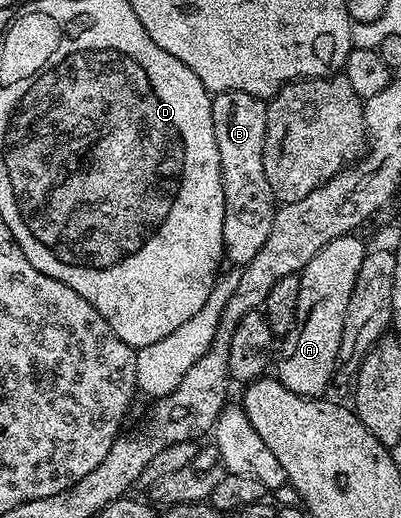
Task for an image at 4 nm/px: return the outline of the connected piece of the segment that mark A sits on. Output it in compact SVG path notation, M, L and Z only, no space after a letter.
M358 234L342 235L325 249L321 249L305 265L299 275L301 294L297 296L297 317L293 329L282 336L277 354L273 359L274 378L298 395L310 399L322 396L335 375L339 363L341 329L345 325L345 309L349 309L349 297L357 281L357 272L361 270L361 261L365 261L368 248L358 239Z

